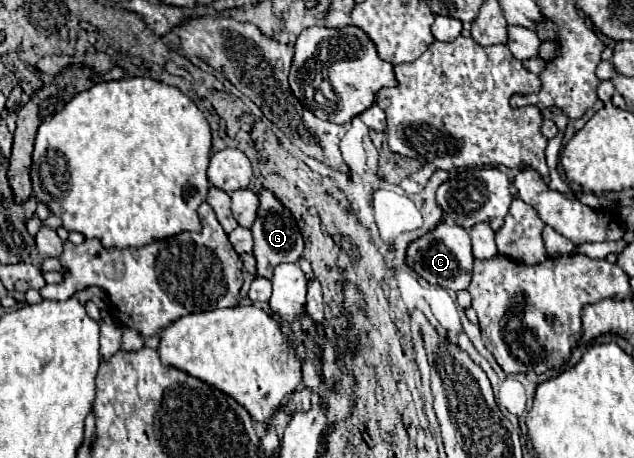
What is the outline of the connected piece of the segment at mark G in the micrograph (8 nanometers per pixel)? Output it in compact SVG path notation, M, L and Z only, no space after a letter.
M262 189L260 191L260 207L258 207L258 217L252 225L252 235L254 235L254 257L258 261L258 275L270 279L272 271L276 265L280 263L296 263L298 257L302 255L302 233L296 225L296 219L292 217L292 213L278 201L278 197L274 197L274 193L270 193L270 189Z

